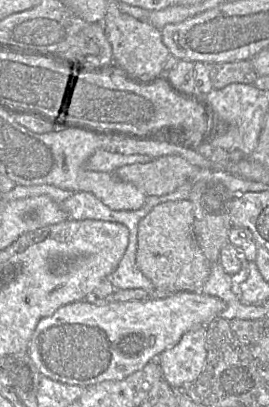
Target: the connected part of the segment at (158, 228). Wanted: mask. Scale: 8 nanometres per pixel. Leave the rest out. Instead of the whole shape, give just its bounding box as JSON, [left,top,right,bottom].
[136,200,211,294]

